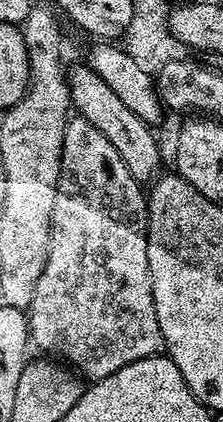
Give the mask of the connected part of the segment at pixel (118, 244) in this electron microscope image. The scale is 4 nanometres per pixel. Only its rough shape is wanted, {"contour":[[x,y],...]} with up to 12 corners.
{"contour":[[67,123],[29,338],[84,379],[164,353],[147,194]]}

